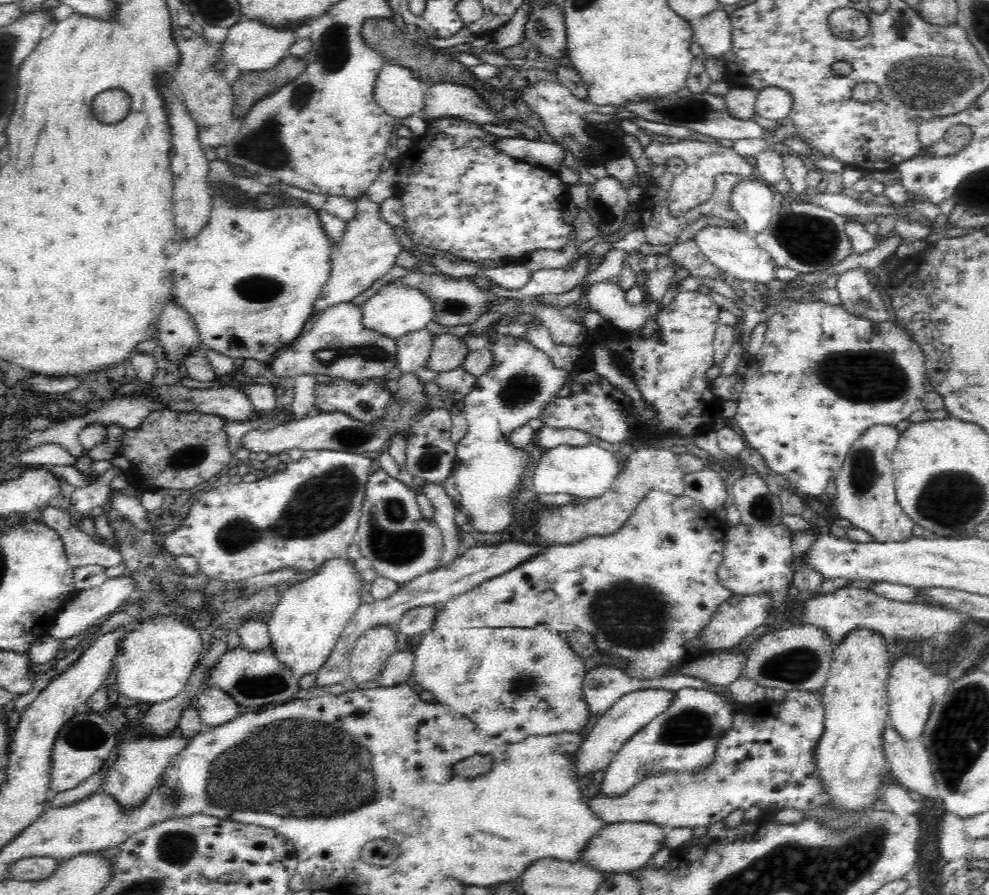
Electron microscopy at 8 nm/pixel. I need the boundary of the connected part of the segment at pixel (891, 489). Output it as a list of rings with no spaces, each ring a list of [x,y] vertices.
[[[878,424],[858,438],[848,451],[843,468],[835,477],[836,494],[832,501],[835,516],[846,518],[855,527],[872,534],[874,541],[890,542],[909,540],[915,522],[896,502],[895,478],[892,460],[900,432],[896,426]]]

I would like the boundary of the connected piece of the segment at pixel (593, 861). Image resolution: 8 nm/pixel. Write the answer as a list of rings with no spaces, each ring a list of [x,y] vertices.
[[[626,822],[606,824],[586,846],[580,861],[599,872],[626,873],[651,865],[650,860],[664,845],[664,827],[650,822]]]

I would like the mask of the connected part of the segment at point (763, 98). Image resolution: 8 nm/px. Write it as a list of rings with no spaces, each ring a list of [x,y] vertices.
[[[766,87],[758,91],[755,102],[755,112],[758,116],[779,120],[781,123],[787,121],[792,110],[792,95],[780,87]]]

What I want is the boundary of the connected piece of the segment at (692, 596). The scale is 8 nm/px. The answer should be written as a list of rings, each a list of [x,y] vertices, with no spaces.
[[[651,490],[632,512],[622,528],[610,536],[590,536],[564,545],[548,545],[539,555],[516,568],[480,583],[472,590],[444,603],[432,629],[474,626],[552,626],[556,632],[592,630],[599,653],[614,654],[626,661],[625,673],[632,679],[652,680],[674,666],[707,657],[700,639],[702,628],[712,620],[718,607],[732,598],[730,589],[718,582],[718,568],[727,538],[725,526],[700,501]]]

